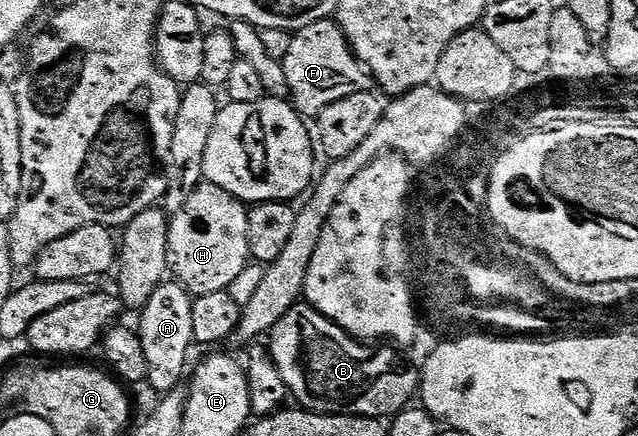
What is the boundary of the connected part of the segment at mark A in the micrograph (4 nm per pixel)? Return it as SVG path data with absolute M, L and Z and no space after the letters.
M165 280L150 296L149 302L139 314L138 332L142 351L146 351L146 367L148 368L147 384L157 389L157 394L163 395L177 388L184 377L184 368L188 365L188 352L194 349L192 332L193 294L175 280Z

